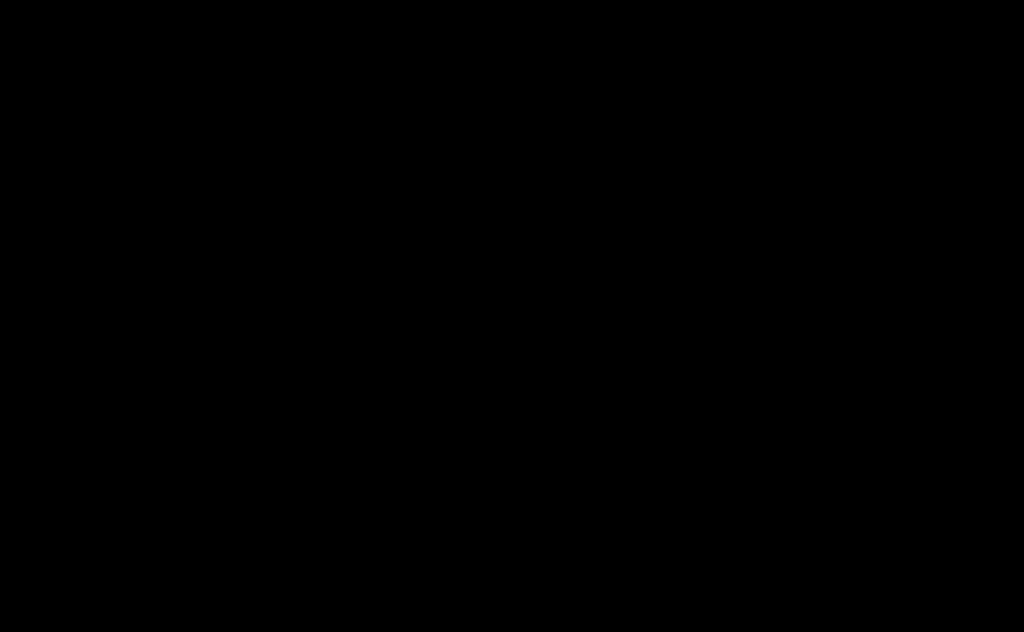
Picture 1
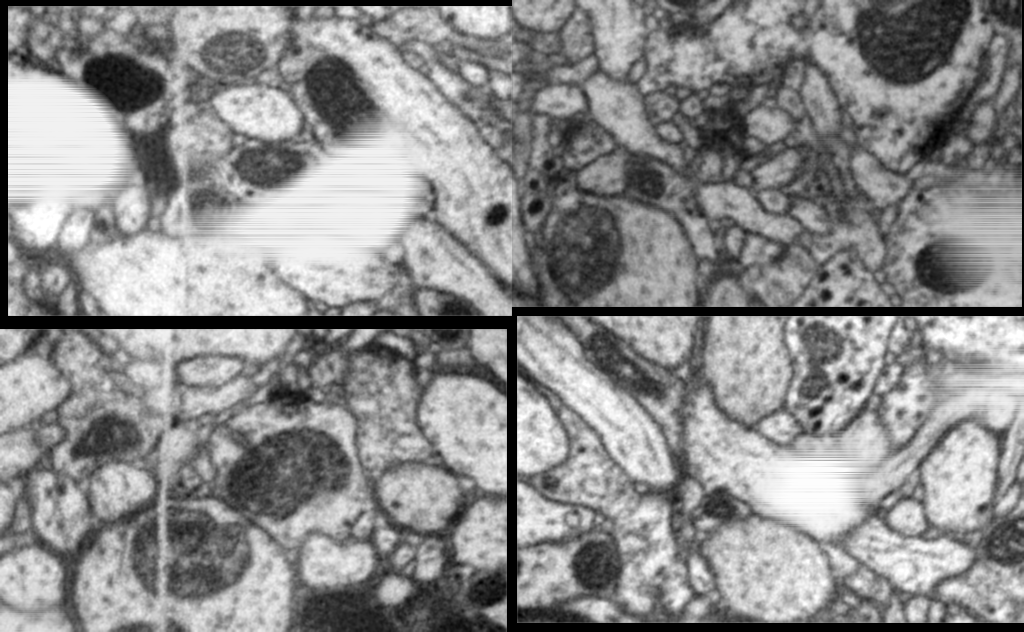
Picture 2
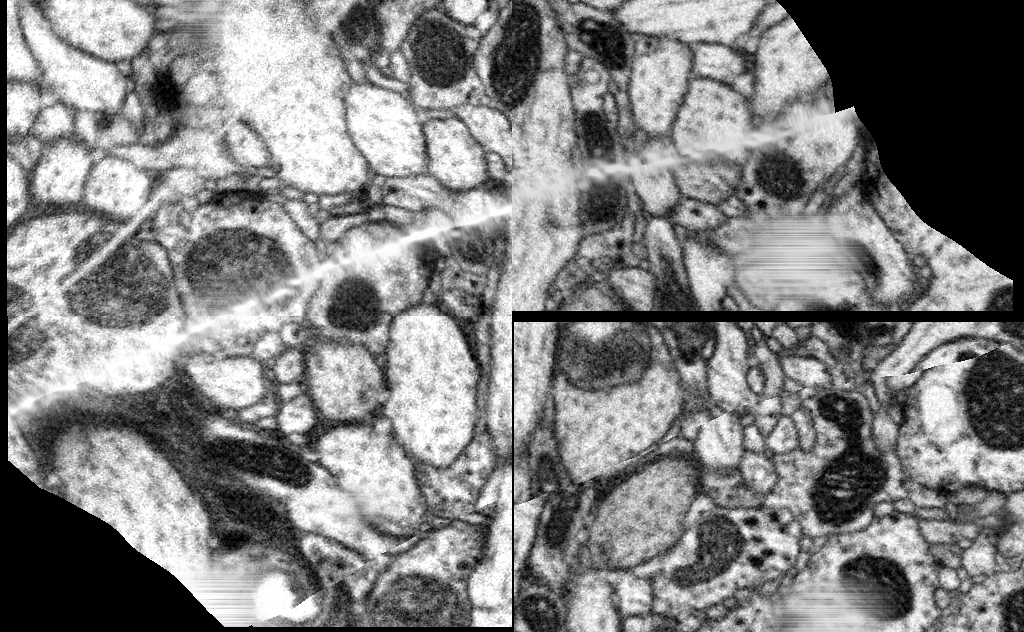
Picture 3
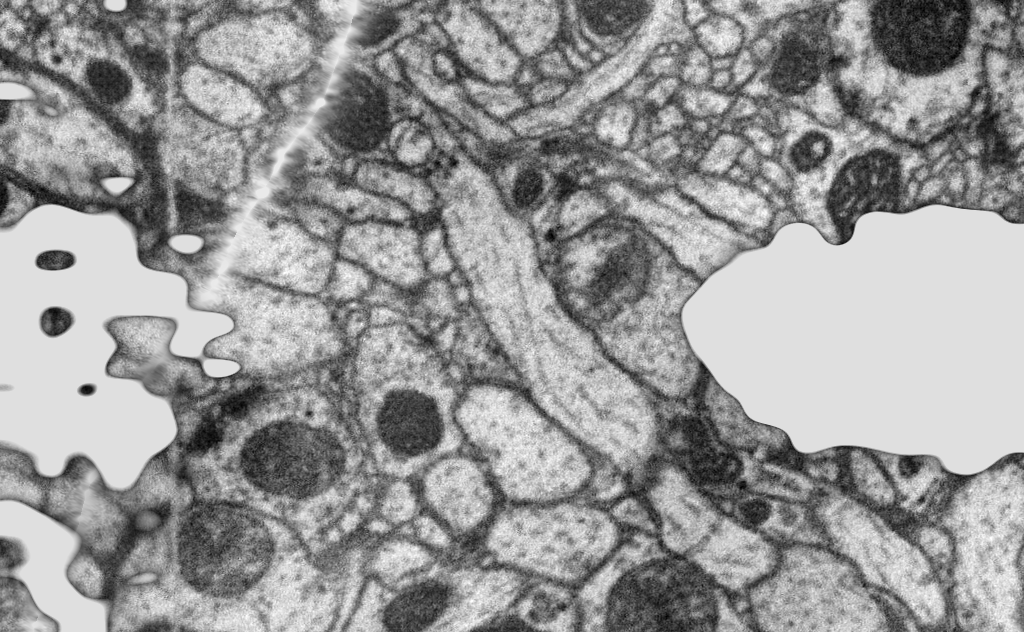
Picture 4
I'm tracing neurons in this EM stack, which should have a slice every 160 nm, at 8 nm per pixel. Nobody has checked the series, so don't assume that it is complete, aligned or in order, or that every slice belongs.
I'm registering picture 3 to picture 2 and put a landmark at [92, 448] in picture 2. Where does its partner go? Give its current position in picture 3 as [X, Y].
[127, 126]

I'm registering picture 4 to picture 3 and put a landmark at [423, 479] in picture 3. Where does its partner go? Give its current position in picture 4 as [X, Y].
[568, 495]

